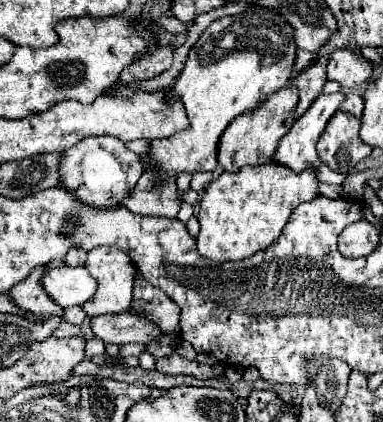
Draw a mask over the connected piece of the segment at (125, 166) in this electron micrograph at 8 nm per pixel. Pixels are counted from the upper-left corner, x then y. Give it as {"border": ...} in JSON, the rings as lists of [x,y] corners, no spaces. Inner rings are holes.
{"border":[[[102,136],[102,138],[86,138],[78,142],[78,146],[72,146],[64,152],[60,162],[60,178],[62,186],[74,192],[80,202],[92,204],[92,206],[118,206],[126,194],[136,186],[140,176],[144,174],[142,156],[134,154],[124,146],[122,140]]]}

